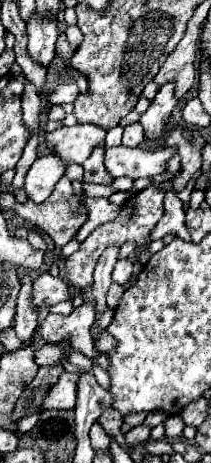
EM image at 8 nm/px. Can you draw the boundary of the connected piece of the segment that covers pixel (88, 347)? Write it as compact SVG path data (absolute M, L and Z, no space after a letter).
M85 302L79 308L75 308L69 316L61 314L49 314L45 318L45 324L41 326L41 336L47 342L57 342L63 338L71 338L71 346L83 352L90 359L96 358L96 362L102 369L108 371L109 359L106 354L99 354L95 350L93 338L91 338L91 326L95 322L95 304Z

